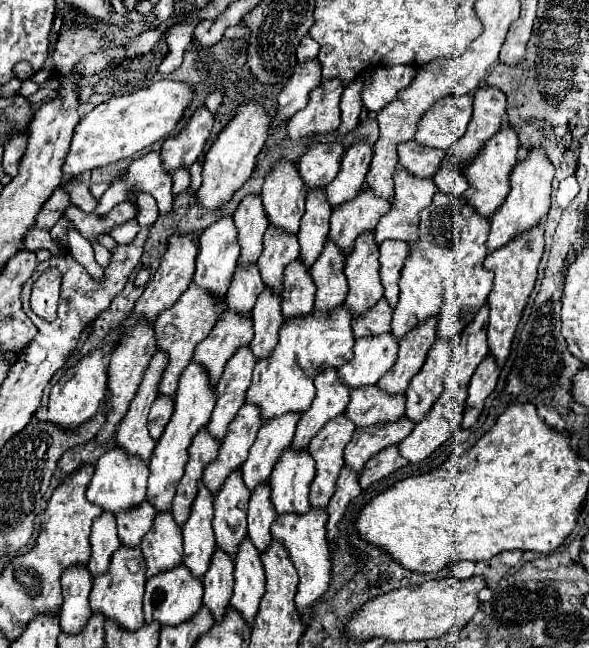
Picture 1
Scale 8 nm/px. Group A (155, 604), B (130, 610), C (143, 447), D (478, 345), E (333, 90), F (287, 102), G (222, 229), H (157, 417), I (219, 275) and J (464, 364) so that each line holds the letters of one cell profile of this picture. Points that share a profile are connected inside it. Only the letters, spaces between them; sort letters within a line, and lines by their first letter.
A
B
C
D J
E
F
G I
H

